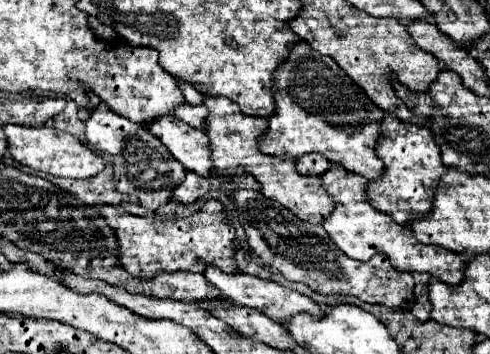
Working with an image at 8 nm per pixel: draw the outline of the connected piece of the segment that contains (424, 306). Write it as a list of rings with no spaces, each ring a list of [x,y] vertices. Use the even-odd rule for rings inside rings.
[[[419,296],[419,298],[411,304],[411,310],[413,310],[413,314],[415,314],[421,322],[427,322],[427,320],[429,320],[429,312],[431,312],[429,298],[427,298],[427,296]]]

